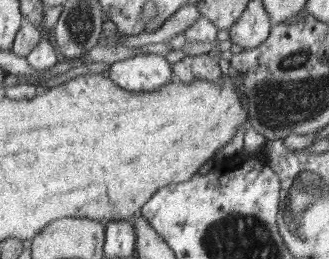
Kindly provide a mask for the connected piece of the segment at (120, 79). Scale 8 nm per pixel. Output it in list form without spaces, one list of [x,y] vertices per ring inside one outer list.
[[[138,52],[131,58],[110,64],[108,76],[128,92],[152,92],[170,82],[172,69],[162,55]]]

